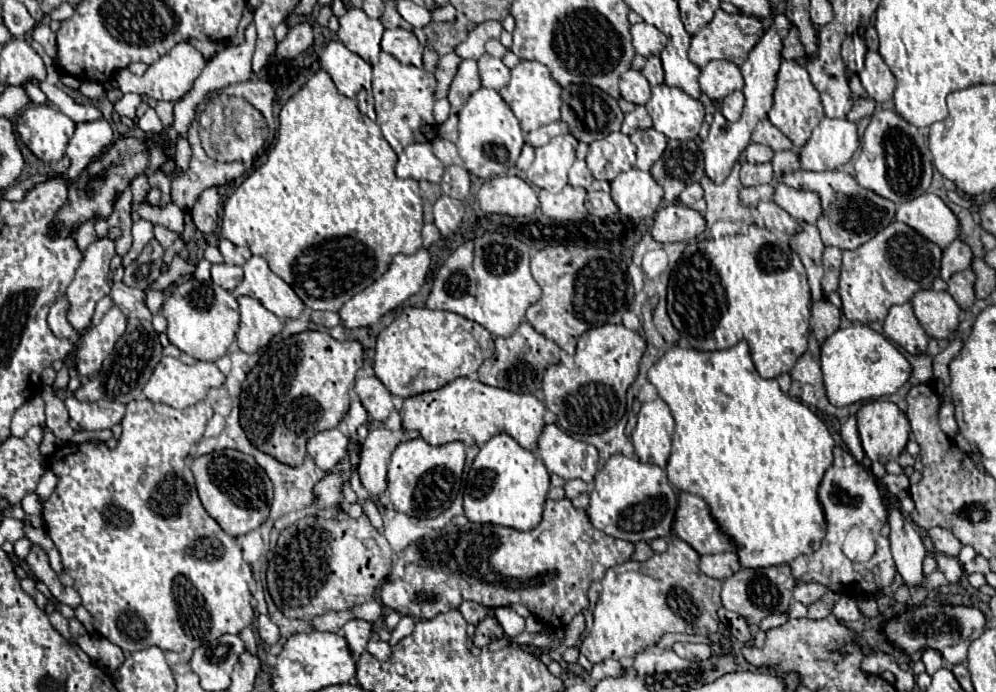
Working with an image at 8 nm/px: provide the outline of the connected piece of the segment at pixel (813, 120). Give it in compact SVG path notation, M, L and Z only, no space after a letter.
M782 60L782 66L778 70L776 78L776 92L774 92L774 104L768 112L770 122L790 138L790 142L796 148L802 148L806 140L810 138L814 126L824 118L824 108L820 102L820 94L816 92L806 68L794 60Z

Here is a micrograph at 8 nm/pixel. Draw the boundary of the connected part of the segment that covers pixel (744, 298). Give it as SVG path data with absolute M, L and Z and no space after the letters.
M750 226L748 234L704 240L702 244L694 242L684 250L670 274L668 316L680 334L682 348L714 352L732 348L740 340L746 340L758 374L762 378L778 378L780 374L790 372L808 348L810 286L806 280L806 270L786 238L760 226Z

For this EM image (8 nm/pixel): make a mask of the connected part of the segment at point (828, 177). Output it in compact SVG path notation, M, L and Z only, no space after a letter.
M800 168L794 172L784 172L778 178L778 182L792 188L800 188L800 190L814 190L820 194L824 214L822 214L822 220L818 220L818 230L820 230L822 242L826 246L836 246L840 250L854 250L862 246L864 242L874 238L882 228L886 228L886 224L890 224L896 214L896 206L890 200L862 188L852 176L838 170L810 172Z

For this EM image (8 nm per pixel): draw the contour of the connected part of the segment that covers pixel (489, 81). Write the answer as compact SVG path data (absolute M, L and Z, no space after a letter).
M484 54L478 60L478 70L480 70L480 80L484 88L492 88L492 90L500 90L510 82L510 70L504 66L502 60Z

